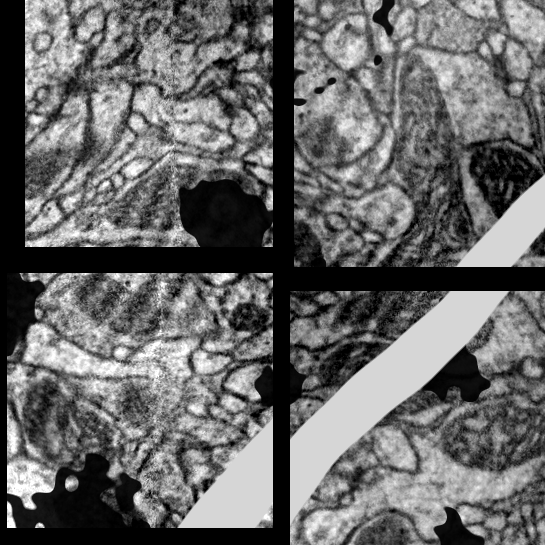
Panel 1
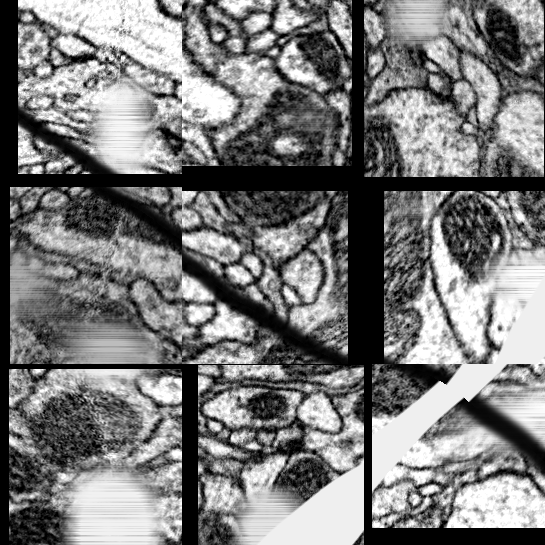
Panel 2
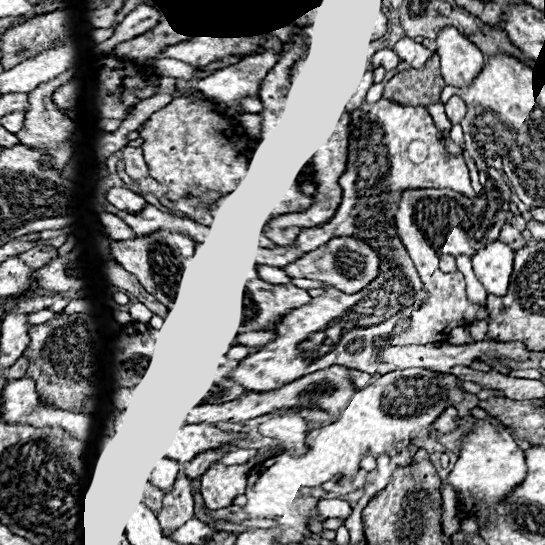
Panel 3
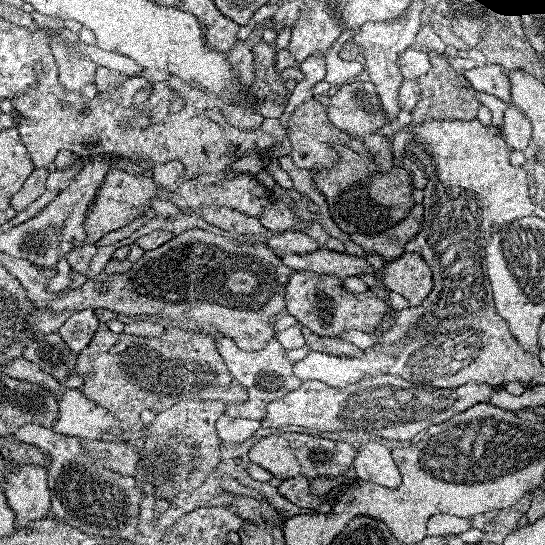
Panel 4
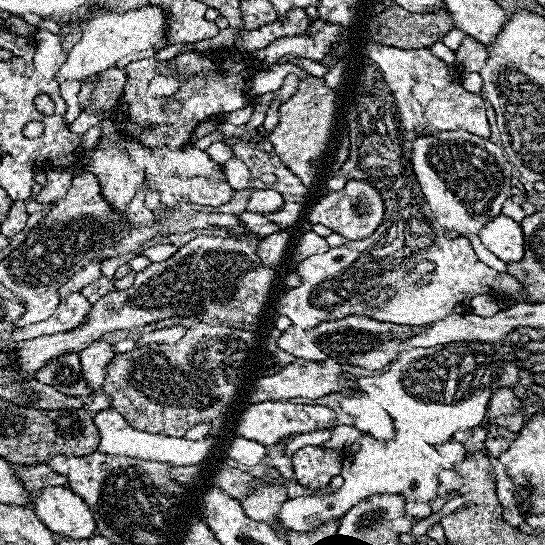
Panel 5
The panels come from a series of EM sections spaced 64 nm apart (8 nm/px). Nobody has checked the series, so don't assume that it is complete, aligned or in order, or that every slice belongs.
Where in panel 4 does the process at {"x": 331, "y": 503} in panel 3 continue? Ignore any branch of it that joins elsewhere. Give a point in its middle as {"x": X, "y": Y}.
{"x": 486, "y": 459}

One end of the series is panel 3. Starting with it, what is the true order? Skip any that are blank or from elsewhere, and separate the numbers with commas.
3, 5, 1, 4, 2

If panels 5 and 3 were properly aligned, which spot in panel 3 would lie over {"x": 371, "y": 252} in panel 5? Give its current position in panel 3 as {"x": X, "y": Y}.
{"x": 359, "y": 303}

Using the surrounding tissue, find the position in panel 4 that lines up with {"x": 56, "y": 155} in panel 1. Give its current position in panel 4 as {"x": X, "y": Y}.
{"x": 69, "y": 217}

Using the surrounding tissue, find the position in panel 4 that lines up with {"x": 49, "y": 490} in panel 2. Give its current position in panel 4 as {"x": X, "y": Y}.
{"x": 127, "y": 525}

